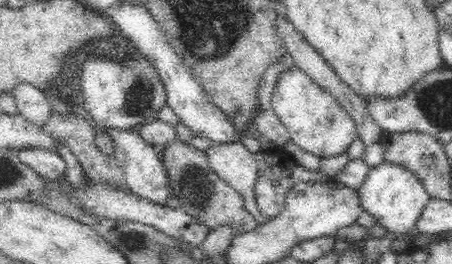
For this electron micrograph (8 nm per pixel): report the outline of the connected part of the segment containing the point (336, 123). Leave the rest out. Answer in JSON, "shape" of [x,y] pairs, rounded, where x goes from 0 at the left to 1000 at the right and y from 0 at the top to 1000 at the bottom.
{"shape":[[[655,250],[617,280],[600,398],[613,443],[639,492],[642,527],[653,549],[708,602],[768,580],[777,542],[792,527],[785,462],[768,436],[759,402]]]}

